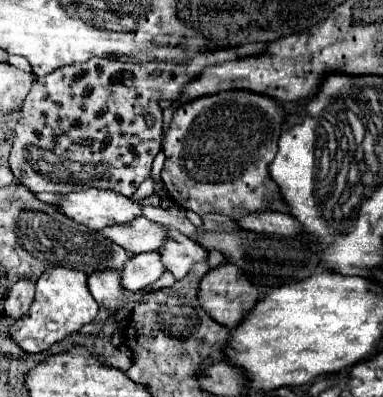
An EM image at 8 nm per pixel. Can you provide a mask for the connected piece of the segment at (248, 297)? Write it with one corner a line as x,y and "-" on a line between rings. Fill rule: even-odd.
225,263
225,265
217,267
217,269
209,269
205,273
205,277
201,279
201,285
199,285
199,303
223,327
229,327
229,329
239,327
241,321
247,317
247,313
255,307
257,301
259,301
257,287
251,285
251,281
243,275
243,271
237,265
233,265
233,263

